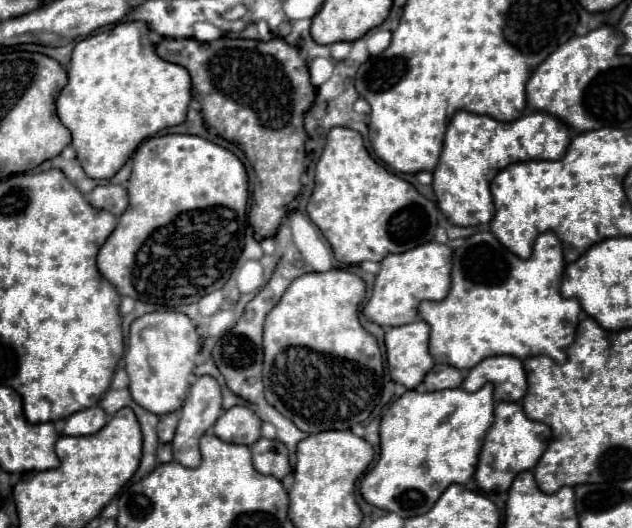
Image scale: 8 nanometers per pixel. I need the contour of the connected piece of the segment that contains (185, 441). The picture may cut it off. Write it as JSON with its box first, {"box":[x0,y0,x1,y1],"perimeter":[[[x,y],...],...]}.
{"box":[172,375,222,467],"perimeter":[[[202,375],[198,377],[198,381],[192,385],[184,407],[180,409],[180,421],[178,421],[178,429],[176,435],[172,439],[172,451],[174,451],[174,461],[182,463],[184,467],[198,467],[200,465],[200,447],[198,441],[200,437],[216,423],[216,419],[222,415],[222,393],[220,393],[220,385],[214,377],[210,375]]]}

